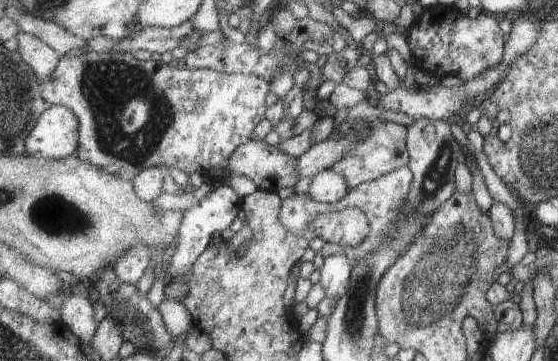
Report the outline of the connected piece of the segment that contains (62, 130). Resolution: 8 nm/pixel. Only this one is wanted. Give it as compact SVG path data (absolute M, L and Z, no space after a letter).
M52 105L39 117L25 140L27 154L61 160L75 155L80 147L80 120L74 110Z

